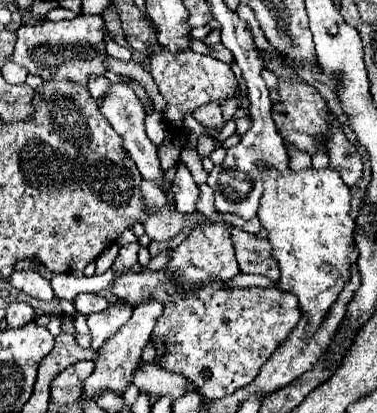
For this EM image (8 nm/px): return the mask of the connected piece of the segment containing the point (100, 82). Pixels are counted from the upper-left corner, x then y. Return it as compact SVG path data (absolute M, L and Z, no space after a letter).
M97 75L89 76L88 82L88 91L100 106L100 99L108 93L111 82L106 77Z

